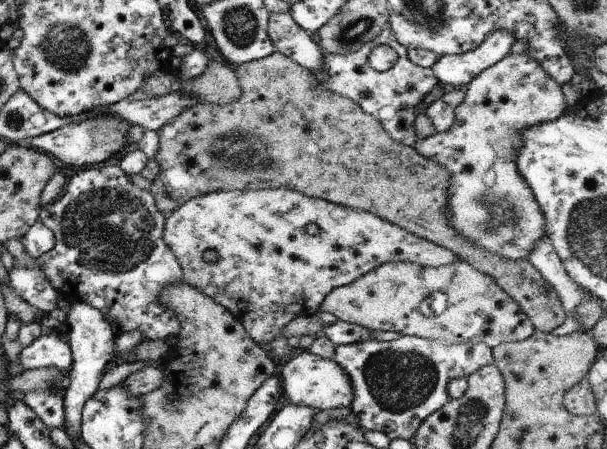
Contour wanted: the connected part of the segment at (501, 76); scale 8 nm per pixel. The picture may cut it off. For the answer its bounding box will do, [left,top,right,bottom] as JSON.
[412,53,568,261]

